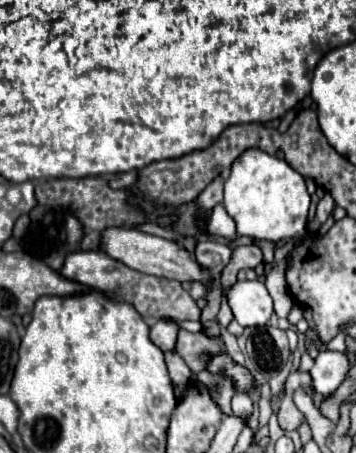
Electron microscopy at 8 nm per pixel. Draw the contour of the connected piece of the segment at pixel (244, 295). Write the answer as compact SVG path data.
M236 280L226 298L240 326L264 326L274 312L272 298L260 280Z

